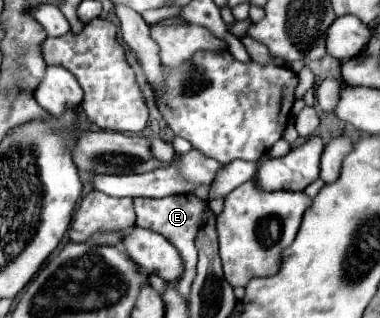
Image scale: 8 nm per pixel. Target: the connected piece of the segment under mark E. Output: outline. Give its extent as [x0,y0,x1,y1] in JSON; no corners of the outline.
[134,194,206,298]

